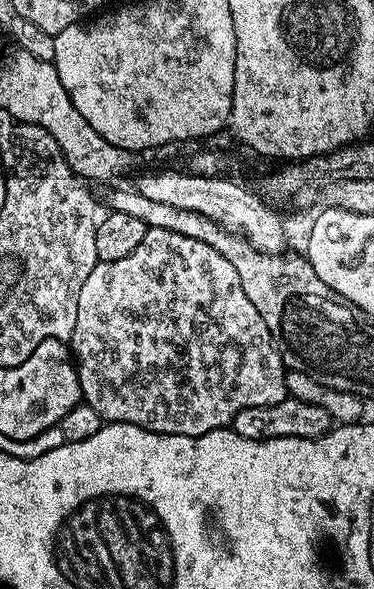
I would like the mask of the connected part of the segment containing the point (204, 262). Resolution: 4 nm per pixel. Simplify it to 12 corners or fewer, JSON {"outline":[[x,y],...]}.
{"outline":[[148,227],[70,350],[107,423],[204,435],[288,399],[217,249]]}

